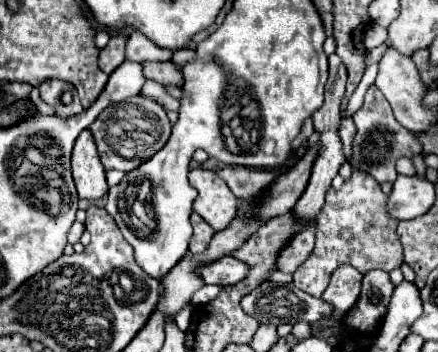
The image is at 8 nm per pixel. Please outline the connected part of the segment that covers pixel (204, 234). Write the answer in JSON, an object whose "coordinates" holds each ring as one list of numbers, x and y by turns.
{"coordinates":[[191,214,191,226,193,226,193,236,191,236,191,242,189,242,189,252,197,254,197,252,203,252,207,248,215,230,197,214]]}

